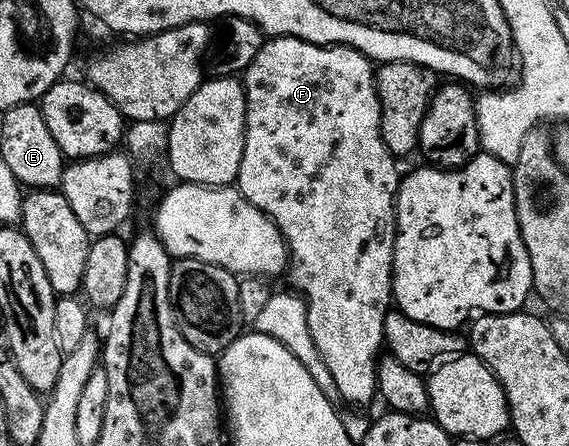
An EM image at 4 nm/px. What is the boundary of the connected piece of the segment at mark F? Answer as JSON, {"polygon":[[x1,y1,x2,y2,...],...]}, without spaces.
{"polygon":[[277,35,265,41,262,45,262,49,258,49,258,54,254,57,254,61,250,61,250,65,242,72,242,82,244,85,244,96,246,97,246,121,244,122,244,148,242,149,242,161,238,165,235,186,238,188,240,195,246,197,246,201,250,201,250,205,254,205,262,213,266,213,270,216,276,223,278,230,282,233,282,237,284,238,290,256,290,262,286,268,286,279,289,279,289,281,293,283,291,286,299,292,304,302,308,304,306,321,310,325,310,337,314,337,314,345,318,349,322,361,326,361,326,369,330,369,330,377,334,377,337,396,339,396,341,400,344,398,348,403,368,403,372,398,375,400,378,395,376,364,384,342,384,322,386,321,386,313,394,303,392,298,392,258,394,257,394,241,396,240,396,191,400,187,400,180,402,178,402,171,399,171,399,169,396,168,396,163,398,163,397,156,393,155,392,150,386,145,386,141,382,141,382,133,380,132,380,98,376,92,376,72,374,70,373,60,362,54,362,52,355,51,352,47,311,43,310,41,295,39,292,35]]}

